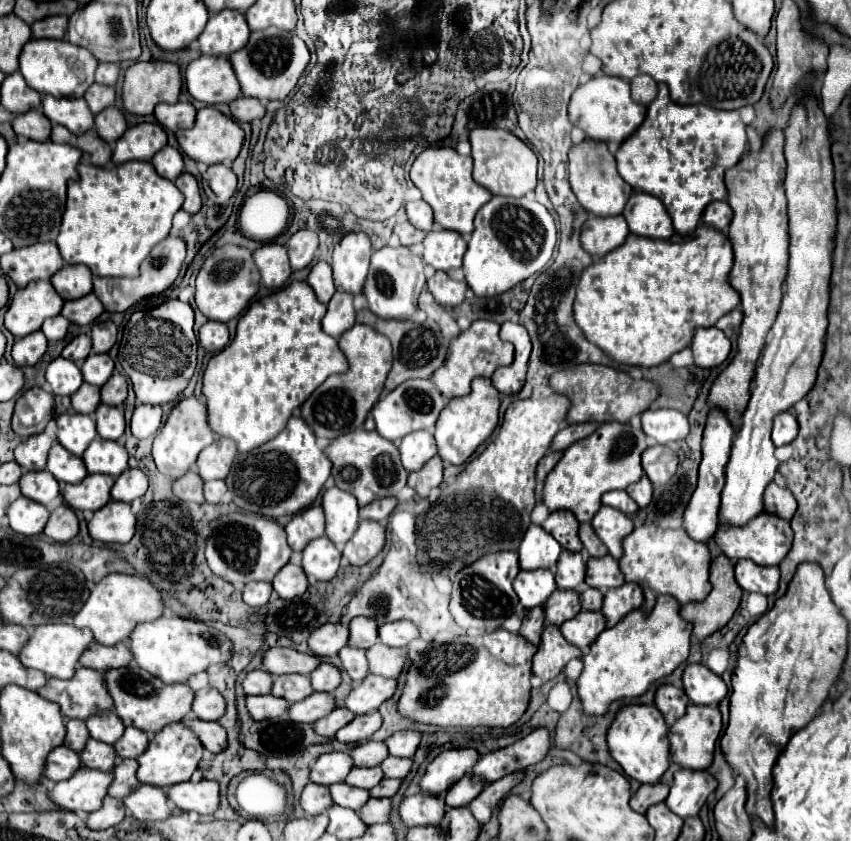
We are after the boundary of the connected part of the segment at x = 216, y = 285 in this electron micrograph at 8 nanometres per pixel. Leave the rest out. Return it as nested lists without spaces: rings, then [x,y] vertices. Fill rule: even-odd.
[[[224,245],[204,261],[196,277],[196,307],[208,319],[228,323],[248,307],[250,299],[258,293],[258,287],[260,287],[260,273],[252,263],[252,253],[238,245]]]

